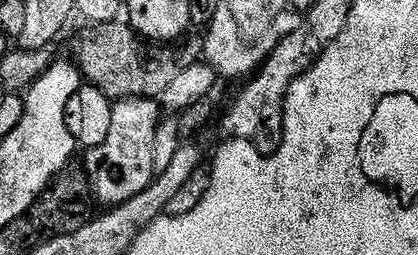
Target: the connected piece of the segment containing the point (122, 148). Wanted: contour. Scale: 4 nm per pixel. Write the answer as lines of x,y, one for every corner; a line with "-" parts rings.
148,97
119,100
111,111
111,130
107,141
86,153
84,172
95,202
102,207
115,207
139,195
155,178
153,147
160,122
160,105

